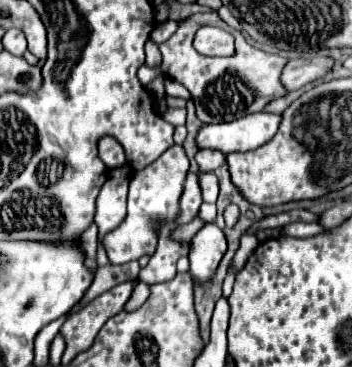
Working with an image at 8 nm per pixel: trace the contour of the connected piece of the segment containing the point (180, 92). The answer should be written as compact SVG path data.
M171 78L165 80L165 88L167 88L167 96L175 96L175 98L183 98L183 100L191 98L189 90L183 84L179 84L179 82L171 80Z

